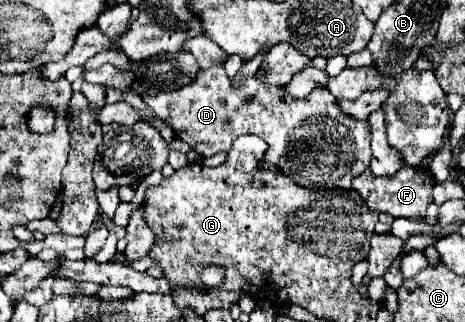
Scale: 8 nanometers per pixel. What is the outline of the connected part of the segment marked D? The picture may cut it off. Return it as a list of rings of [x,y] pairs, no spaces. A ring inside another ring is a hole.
[[[213,63],[177,91],[143,95],[143,101],[159,117],[169,119],[175,135],[203,157],[227,151],[235,137],[253,133],[267,141],[267,161],[275,163],[285,175],[307,179],[307,171],[319,171],[317,175],[327,177],[329,187],[349,189],[351,179],[367,169],[371,161],[367,121],[355,121],[339,113],[331,95],[319,99],[325,89],[313,89],[307,97],[297,99],[289,95],[285,85],[265,83],[265,75],[267,71],[257,71],[241,87],[233,87],[223,63]]]

